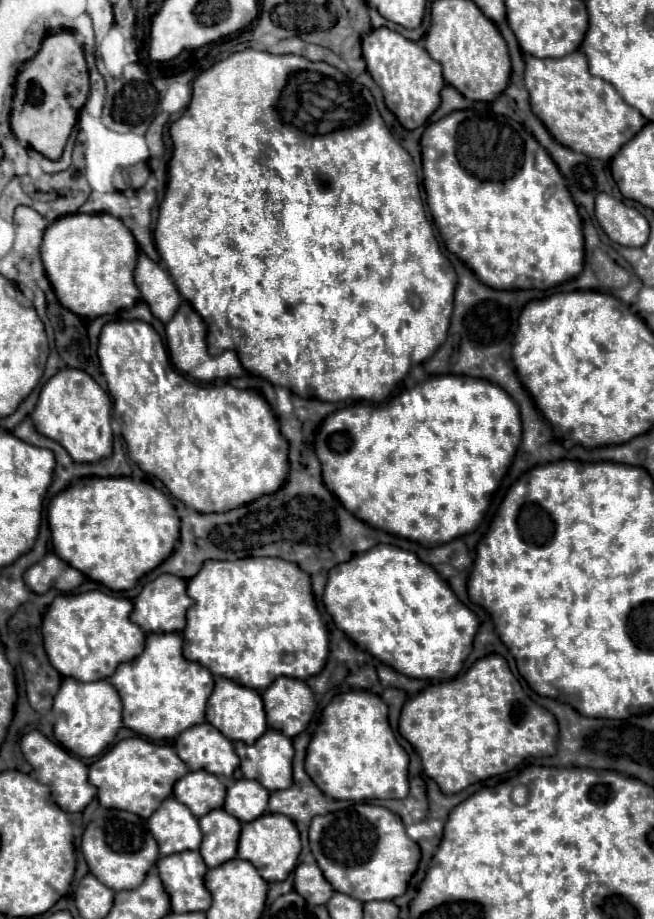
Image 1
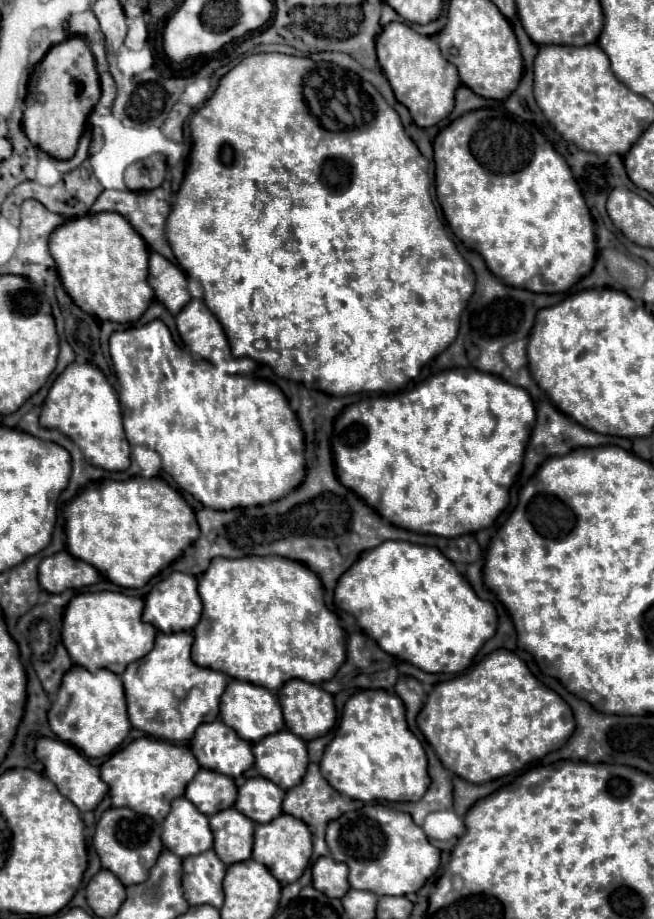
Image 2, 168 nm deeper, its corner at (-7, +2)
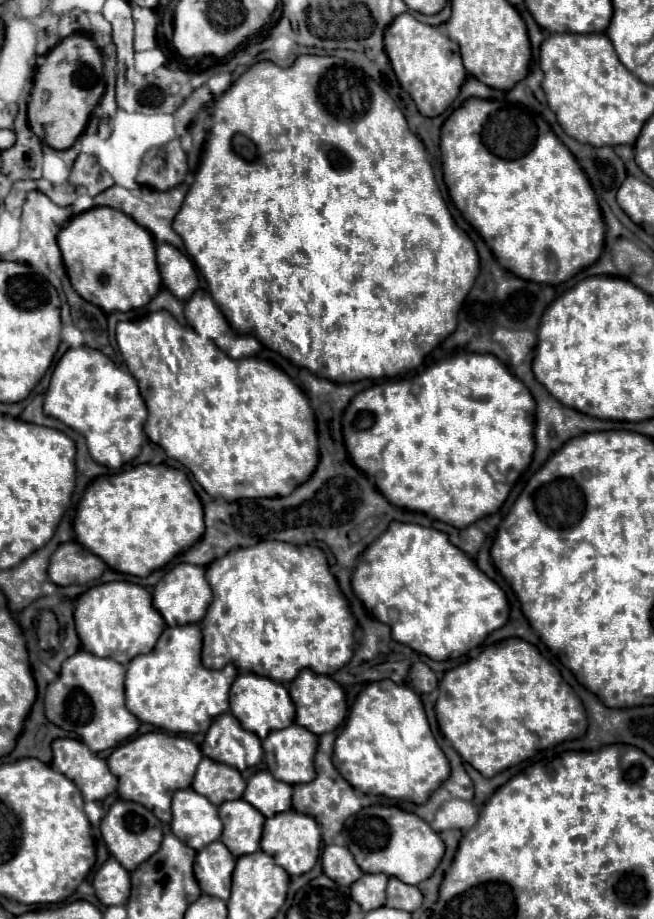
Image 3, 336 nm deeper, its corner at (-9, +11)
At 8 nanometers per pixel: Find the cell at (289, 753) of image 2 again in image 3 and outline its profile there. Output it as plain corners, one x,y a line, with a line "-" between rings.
299,724
271,732
263,740
265,762
269,772
287,784
305,784
315,778
315,752
319,738

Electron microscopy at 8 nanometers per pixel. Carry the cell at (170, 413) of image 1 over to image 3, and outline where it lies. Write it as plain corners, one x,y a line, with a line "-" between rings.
165,310
139,320
119,322
117,344
129,372
139,382
149,410
145,422
147,438
189,468
207,494
227,502
289,496
299,484
309,480
319,462
315,414
305,392
281,368
255,356
233,360
213,340
203,340
193,328
183,328

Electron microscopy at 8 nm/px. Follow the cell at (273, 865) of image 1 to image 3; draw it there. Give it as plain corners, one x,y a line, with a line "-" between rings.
287,810
287,812
275,814
273,818
265,820
263,838
261,838
261,850
267,852
275,860
275,864
283,866
287,870
287,874
291,874
291,876
305,874
317,864
319,846
321,846
319,824
307,814

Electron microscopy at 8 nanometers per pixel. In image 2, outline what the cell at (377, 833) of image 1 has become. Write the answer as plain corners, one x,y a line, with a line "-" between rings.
381,803
363,805
359,811
343,813
331,821
325,841
331,857
349,867
349,885
379,897
415,893
439,867
439,849
429,843
409,813
395,811

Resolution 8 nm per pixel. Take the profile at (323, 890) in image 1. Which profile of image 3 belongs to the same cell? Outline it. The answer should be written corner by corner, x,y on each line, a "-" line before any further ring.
331,844
323,850
323,874
327,874
331,880
343,886
351,886
359,876
363,876
361,868
355,864
353,854
347,846

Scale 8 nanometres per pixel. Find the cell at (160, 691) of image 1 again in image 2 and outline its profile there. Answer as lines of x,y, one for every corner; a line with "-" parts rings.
159,633
155,647
143,657
127,665
121,675
129,721
133,727
167,741
189,741
197,725
217,719
219,697
227,685
225,673
213,673
191,661
193,633

